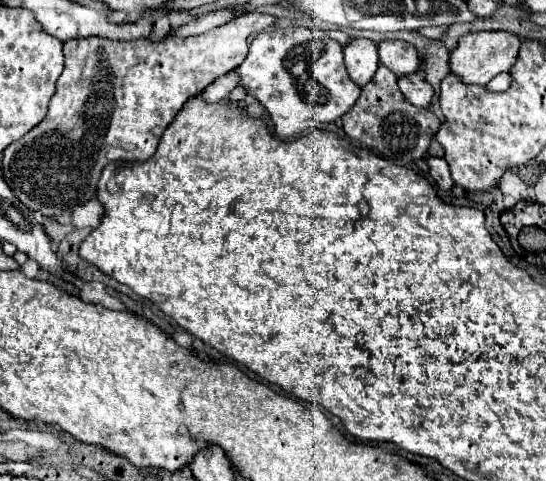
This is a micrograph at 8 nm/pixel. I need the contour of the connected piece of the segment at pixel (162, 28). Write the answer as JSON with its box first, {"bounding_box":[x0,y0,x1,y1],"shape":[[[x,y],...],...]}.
{"bounding_box":[150,17,170,41],"shape":[[[160,17],[156,23],[154,23],[154,35],[150,37],[152,41],[160,41],[164,35],[168,35],[170,33],[170,21],[168,21],[168,17]]]}

